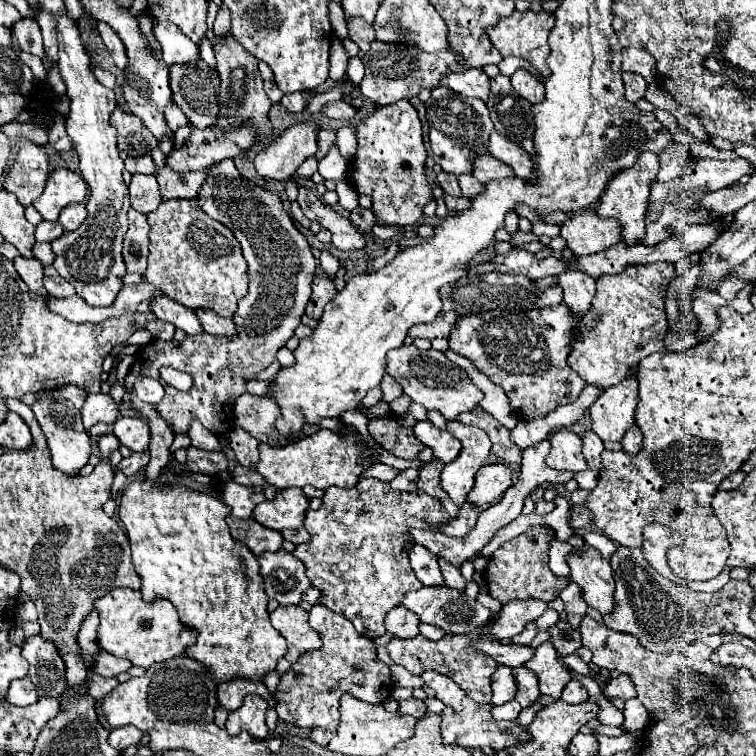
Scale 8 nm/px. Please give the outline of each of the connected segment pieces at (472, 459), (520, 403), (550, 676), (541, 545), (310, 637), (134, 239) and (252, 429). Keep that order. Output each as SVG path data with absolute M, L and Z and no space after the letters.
M448 421L446 431L452 433L460 443L460 455L454 463L446 465L440 475L440 485L448 493L448 497L462 507L466 501L466 495L470 493L474 485L476 471L484 465L490 453L490 439L482 429L468 427L460 421Z
M566 305L532 311L488 311L486 315L462 315L450 331L450 349L468 357L494 385L500 385L518 417L538 419L558 405L578 399L584 389L582 377L566 365L570 353L570 333L580 321L572 319Z
M542 643L536 647L536 655L526 663L538 675L540 691L554 699L560 699L564 685L572 679L562 663L558 663L558 655L550 643Z
M538 525L518 535L512 541L506 541L496 553L490 557L488 567L484 571L484 579L492 597L500 599L504 605L512 599L542 599L550 601L556 599L558 593L568 585L568 579L556 577L548 567L548 543L550 543L550 529L546 525Z
M280 605L270 613L270 621L288 641L288 653L284 659L290 663L294 663L302 653L322 647L320 635L308 625L308 613L300 605Z
M136 209L128 211L128 233L124 237L122 257L126 263L128 273L146 273L146 259L148 259L148 223L146 215L138 213Z
M244 393L238 397L234 405L236 423L246 429L252 437L256 437L260 443L268 443L274 447L288 445L292 441L274 441L274 421L278 421L278 405L270 401L266 395L252 395Z

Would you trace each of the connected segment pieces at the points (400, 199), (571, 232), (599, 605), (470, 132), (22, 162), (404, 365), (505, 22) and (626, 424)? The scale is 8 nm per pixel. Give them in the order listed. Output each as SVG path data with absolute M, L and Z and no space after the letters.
M408 99L378 107L356 125L358 151L348 167L348 181L358 193L372 197L374 215L386 225L414 225L422 219L422 209L434 199L426 177L426 147L416 109Z
M588 209L562 223L562 237L574 255L592 255L620 241L620 225L614 219L600 219L596 211Z
M590 545L578 551L584 553L572 553L568 557L572 581L580 585L582 597L590 607L598 609L600 613L610 613L614 607L614 579L608 559L604 559L600 551Z
M436 87L432 91L432 97L424 105L426 119L430 123L428 137L434 161L442 165L444 171L456 177L462 173L472 173L472 161L488 153L488 137L494 129L486 103L470 97L458 97L458 93L454 93L448 87Z
M18 137L18 155L6 173L4 189L14 193L22 205L32 205L32 201L42 193L48 181L48 153L44 145L32 139Z
M402 345L398 349L392 349L388 353L386 373L390 373L404 387L404 393L414 403L420 403L426 409L436 409L446 419L456 419L460 413L474 411L476 407L480 407L480 401L484 399L484 393L472 383L466 371L448 361L446 355L436 349L422 351L416 345Z
M514 11L510 17L504 17L502 21L498 21L494 27L488 29L488 35L494 43L494 47L500 51L502 57L508 57L508 55L516 55L516 57L522 57L526 61L532 63L532 67L542 75L546 77L548 75L548 65L546 65L546 59L550 55L550 47L546 43L548 39L548 33L550 29L554 27L554 15L552 13L534 13L534 11Z
M636 375L606 389L590 407L592 431L602 441L618 443L634 427L634 409L638 403Z

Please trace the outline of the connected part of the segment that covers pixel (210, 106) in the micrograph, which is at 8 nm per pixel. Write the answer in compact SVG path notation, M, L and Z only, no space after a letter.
M200 59L198 65L172 65L170 67L172 99L194 127L206 129L214 123L218 113L218 75L212 73Z

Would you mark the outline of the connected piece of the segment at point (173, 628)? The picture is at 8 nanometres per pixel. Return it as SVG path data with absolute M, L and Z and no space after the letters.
M126 587L112 589L108 595L100 597L94 603L94 607L100 611L98 627L100 647L116 657L132 661L138 667L148 669L154 663L162 663L178 655L184 655L186 647L190 647L196 641L194 629L184 629L170 601L162 597L156 597L154 601L142 601L140 589L138 591Z

